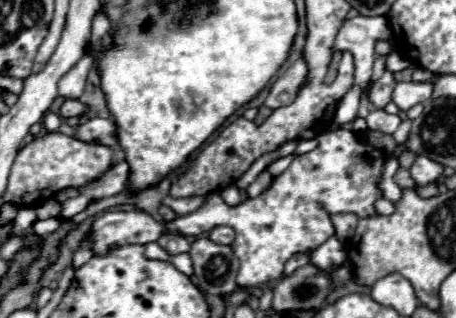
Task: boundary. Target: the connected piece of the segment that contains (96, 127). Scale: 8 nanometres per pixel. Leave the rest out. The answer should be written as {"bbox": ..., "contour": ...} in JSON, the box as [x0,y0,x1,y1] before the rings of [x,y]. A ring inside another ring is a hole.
{"bbox":[74,117,118,147],"contour":[[[94,117],[94,119],[88,119],[86,123],[80,123],[76,127],[74,137],[82,139],[86,143],[102,143],[106,147],[114,147],[118,143],[114,121],[112,119],[100,119],[100,117]]]}

